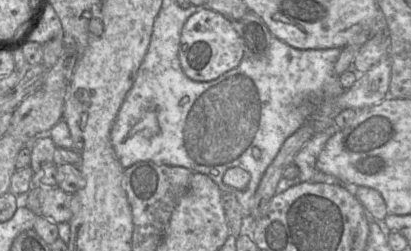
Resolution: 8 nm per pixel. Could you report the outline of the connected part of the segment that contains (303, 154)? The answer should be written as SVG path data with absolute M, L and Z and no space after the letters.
M335 124L327 129L315 132L306 142L294 158L294 163L300 170L299 182L322 182L328 184L340 184L333 176L324 174L316 168L317 158L327 141L338 131Z

